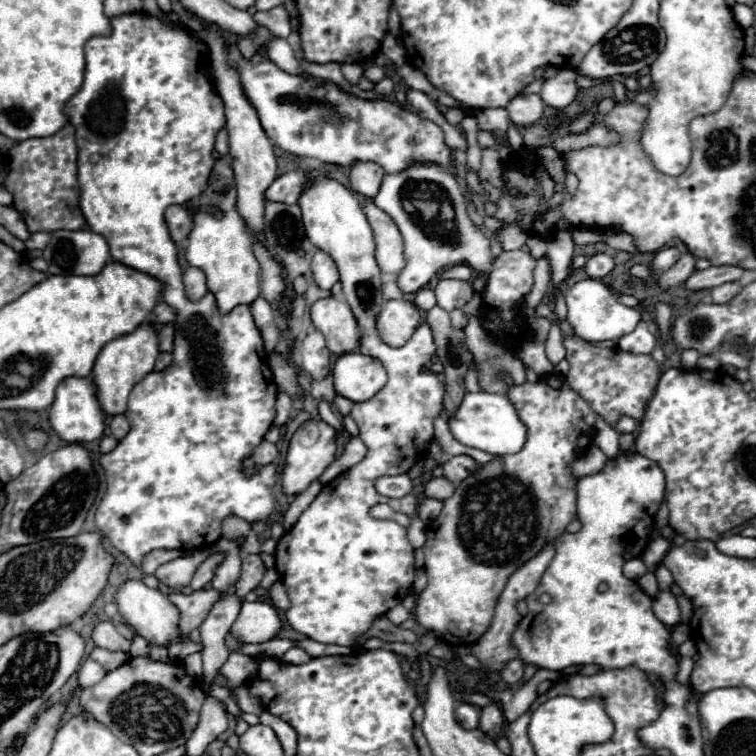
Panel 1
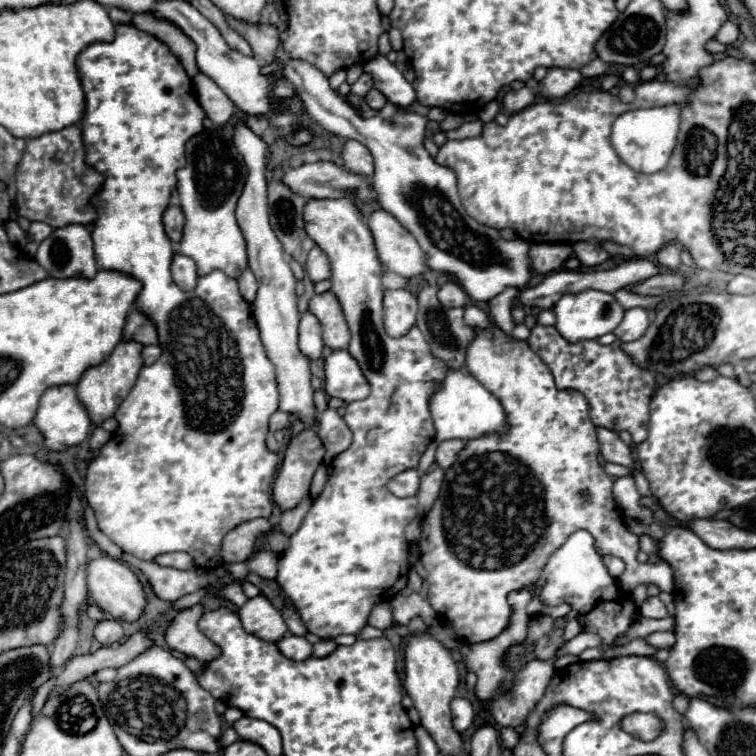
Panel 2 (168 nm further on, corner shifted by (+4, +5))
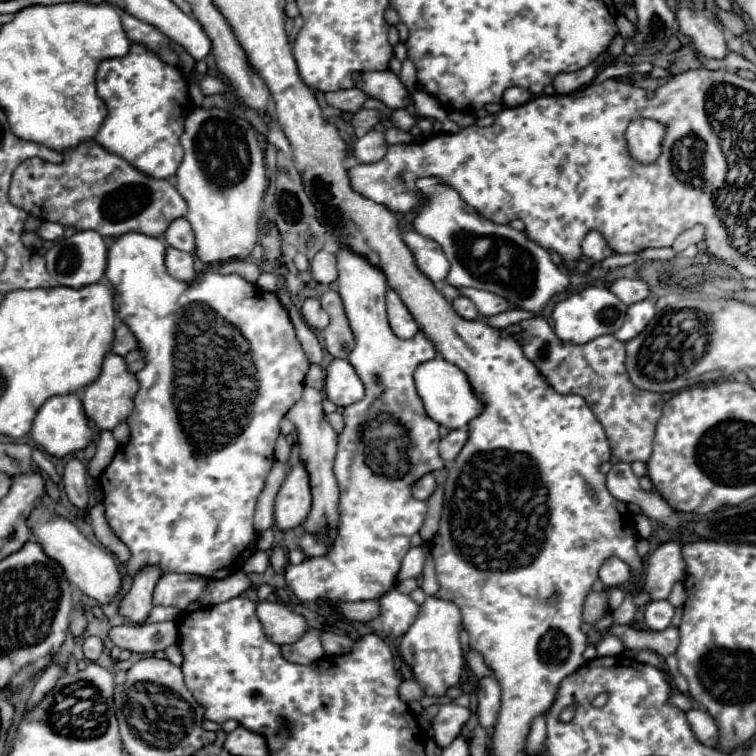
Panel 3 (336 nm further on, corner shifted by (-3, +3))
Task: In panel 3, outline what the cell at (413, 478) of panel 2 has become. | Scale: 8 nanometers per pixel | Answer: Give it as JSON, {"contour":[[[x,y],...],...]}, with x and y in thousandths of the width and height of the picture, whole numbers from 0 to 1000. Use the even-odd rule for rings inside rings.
{"contour":[[[563,627],[563,630],[558,630],[558,632],[545,643],[545,656],[548,656],[550,661],[563,661],[563,659],[574,651],[574,646],[577,646],[577,632],[574,632],[574,627]]]}

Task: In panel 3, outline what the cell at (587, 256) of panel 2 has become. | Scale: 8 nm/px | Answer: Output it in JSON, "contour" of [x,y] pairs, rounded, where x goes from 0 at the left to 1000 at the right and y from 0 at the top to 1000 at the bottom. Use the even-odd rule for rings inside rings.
{"contour":[[[780,307],[780,310],[770,317],[770,336],[772,336],[775,341],[780,341],[780,344],[794,347],[794,344],[804,341],[804,339],[812,336],[812,333],[807,331],[807,325],[799,320],[799,315],[796,315],[791,307]]]}

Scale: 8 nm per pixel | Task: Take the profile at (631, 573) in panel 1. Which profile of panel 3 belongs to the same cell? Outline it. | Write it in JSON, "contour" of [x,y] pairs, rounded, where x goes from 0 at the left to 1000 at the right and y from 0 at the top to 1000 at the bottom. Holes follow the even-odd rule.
{"contour":[[[804,738],[794,751],[794,767],[802,778],[820,775],[833,767],[833,749],[820,738]]]}

